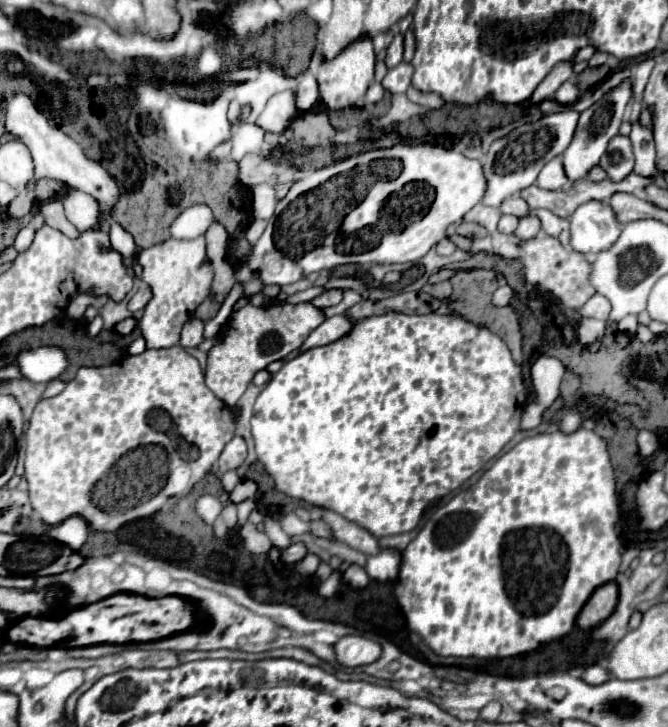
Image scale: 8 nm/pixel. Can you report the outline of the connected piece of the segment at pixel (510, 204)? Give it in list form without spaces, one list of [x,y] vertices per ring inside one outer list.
[[[513,196],[513,198],[505,200],[505,202],[499,206],[499,210],[501,210],[503,214],[513,214],[513,216],[517,216],[517,218],[529,216],[529,206],[527,206],[527,202],[525,202],[523,198],[519,198],[519,196]]]

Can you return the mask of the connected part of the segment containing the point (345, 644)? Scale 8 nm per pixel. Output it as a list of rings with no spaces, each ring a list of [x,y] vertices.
[[[345,636],[335,646],[339,664],[343,666],[365,666],[381,658],[381,644],[365,636]]]

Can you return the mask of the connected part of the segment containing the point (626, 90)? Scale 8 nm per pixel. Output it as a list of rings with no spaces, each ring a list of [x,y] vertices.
[[[623,82],[619,88],[607,92],[599,102],[595,102],[589,110],[585,110],[579,116],[575,136],[573,136],[573,140],[569,144],[569,148],[563,152],[563,168],[565,168],[565,174],[567,174],[569,182],[587,178],[587,174],[599,164],[599,160],[605,154],[605,148],[609,146],[611,138],[619,134],[623,112],[625,112],[625,106],[627,106],[631,94],[633,94],[631,92],[631,82]]]

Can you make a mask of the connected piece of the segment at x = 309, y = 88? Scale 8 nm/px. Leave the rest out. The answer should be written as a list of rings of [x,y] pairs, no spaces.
[[[307,74],[299,86],[297,86],[297,98],[295,98],[295,106],[299,112],[309,112],[311,106],[317,102],[319,92],[317,92],[317,80],[313,78],[313,74]]]

